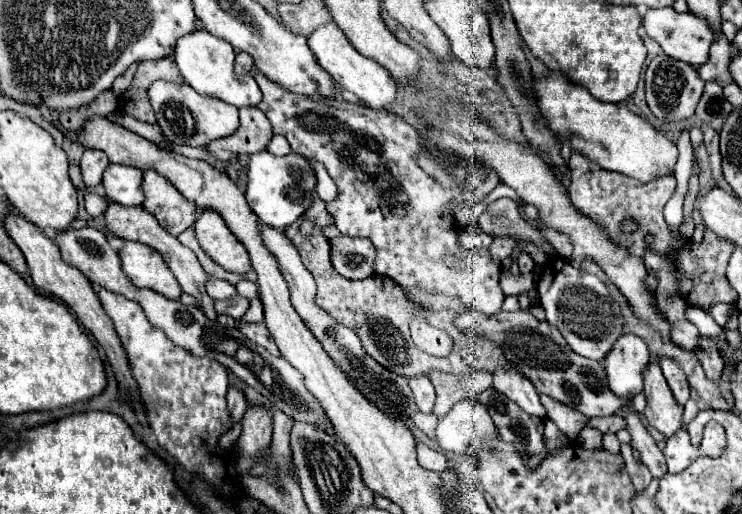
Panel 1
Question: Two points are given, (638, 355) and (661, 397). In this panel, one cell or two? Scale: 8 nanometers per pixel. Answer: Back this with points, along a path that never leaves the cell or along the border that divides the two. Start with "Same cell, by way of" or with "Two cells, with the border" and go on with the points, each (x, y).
Two cells, with the border (643, 393), (643, 375), (645, 369), (647, 368), (647, 365), (650, 364), (650, 362), (654, 358)

